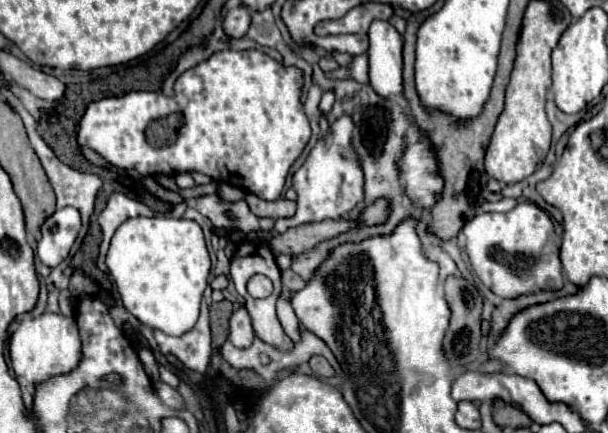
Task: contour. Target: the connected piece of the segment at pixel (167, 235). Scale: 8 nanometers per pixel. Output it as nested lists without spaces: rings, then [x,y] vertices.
[[[169,215],[130,218],[118,226],[106,256],[110,276],[130,314],[144,326],[170,336],[188,332],[200,312],[202,292],[208,286],[210,254],[198,222]]]

